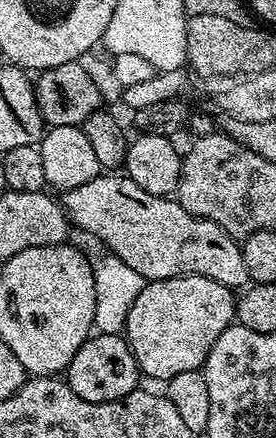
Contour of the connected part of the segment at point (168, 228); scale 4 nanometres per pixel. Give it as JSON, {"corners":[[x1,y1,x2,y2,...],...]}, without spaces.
{"corners":[[102,172,94,180,86,184,78,184,78,188,63,191,62,205,68,215,69,223,78,226,88,234,93,234,100,242,109,246,111,253,126,268,134,268,138,276,149,282,177,278,178,276,206,276,210,280,218,280,218,284,229,288,244,288,250,279,246,272,246,260,241,243,233,235,228,234,218,224,205,218,195,218,186,208,182,208,175,197,159,198,150,196,130,180,123,172]]}

